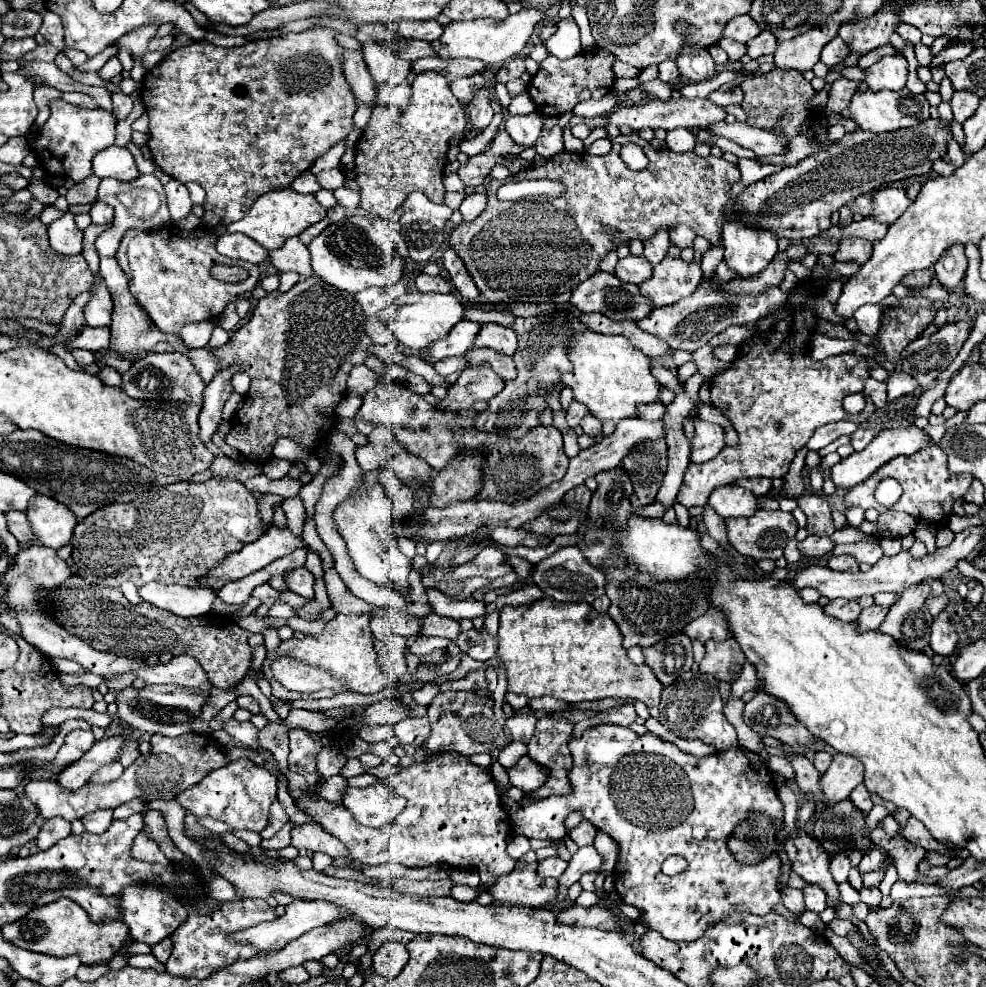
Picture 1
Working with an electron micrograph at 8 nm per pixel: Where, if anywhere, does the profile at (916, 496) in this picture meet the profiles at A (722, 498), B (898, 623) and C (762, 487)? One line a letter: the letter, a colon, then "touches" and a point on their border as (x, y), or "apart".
A: apart
B: apart
C: apart

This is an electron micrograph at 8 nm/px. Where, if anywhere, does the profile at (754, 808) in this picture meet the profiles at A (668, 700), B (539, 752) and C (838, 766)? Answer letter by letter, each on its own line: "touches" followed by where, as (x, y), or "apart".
A: touches (727, 749)
B: touches (567, 778)
C: apart

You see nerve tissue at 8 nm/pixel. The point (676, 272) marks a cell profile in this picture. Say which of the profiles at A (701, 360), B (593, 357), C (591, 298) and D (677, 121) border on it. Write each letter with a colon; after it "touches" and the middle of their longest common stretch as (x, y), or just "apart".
A: apart
B: apart
C: touches (645, 296)
D: apart

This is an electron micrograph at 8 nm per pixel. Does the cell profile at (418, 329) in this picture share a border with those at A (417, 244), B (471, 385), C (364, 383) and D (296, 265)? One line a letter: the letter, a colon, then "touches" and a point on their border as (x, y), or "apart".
A: apart
B: apart
C: apart
D: apart

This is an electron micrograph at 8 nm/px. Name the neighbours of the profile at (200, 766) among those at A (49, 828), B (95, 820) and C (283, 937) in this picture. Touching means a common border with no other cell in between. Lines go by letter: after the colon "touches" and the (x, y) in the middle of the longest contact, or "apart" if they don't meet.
A: touches (57, 816)
B: touches (95, 811)
C: apart

